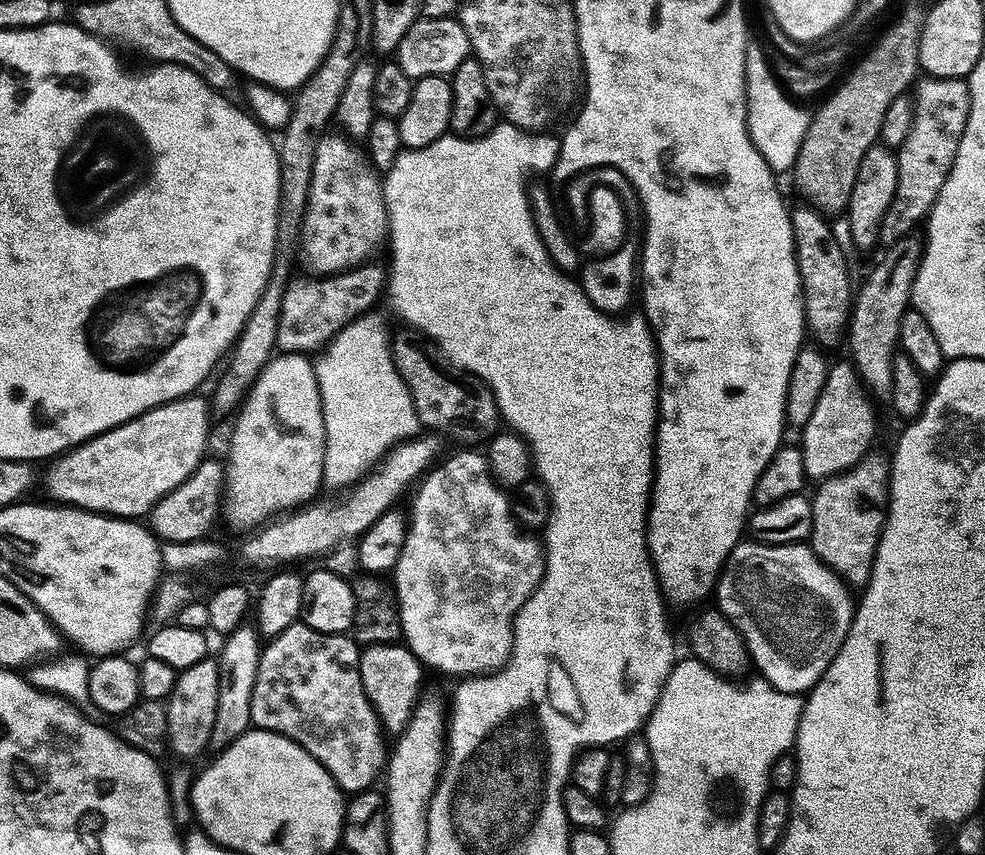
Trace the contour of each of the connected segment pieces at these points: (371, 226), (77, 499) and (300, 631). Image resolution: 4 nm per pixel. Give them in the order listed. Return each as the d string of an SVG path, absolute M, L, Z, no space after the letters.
M325 134L317 148L314 160L312 189L309 192L308 213L305 215L303 229L302 256L308 259L317 277L335 276L353 268L367 265L380 248L380 243L390 236L388 226L388 207L384 201L384 185L381 177L374 171L369 157L363 151L352 148L353 141L347 135Z
M202 394L186 396L147 411L120 428L96 436L79 448L65 453L48 474L48 492L55 503L118 519L149 517L164 497L182 486L207 458L210 436L211 401Z
M299 622L273 639L263 649L251 712L255 729L278 733L302 745L347 795L372 787L388 761L377 705L370 702L362 686L362 648L351 638L312 632Z

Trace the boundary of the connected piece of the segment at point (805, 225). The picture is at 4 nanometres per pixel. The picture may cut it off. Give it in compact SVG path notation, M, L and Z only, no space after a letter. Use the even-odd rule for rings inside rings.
M803 206L791 213L792 229L796 235L796 261L800 267L800 280L804 283L804 314L806 328L821 349L836 348L849 331L854 305L852 276L848 273L848 256L832 233L825 217L811 206Z

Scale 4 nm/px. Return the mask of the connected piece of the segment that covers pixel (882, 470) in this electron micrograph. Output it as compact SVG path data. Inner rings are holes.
M869 454L841 476L834 476L819 485L812 500L813 532L810 547L824 564L830 565L845 583L854 588L864 588L872 577L877 551L883 547L886 526L889 525L888 506L890 503L890 464L887 459Z

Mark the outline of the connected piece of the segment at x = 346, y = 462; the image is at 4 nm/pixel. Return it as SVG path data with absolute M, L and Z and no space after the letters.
M361 318L355 324L348 325L339 332L336 339L328 345L315 365L317 380L320 383L322 406L325 414L326 428L326 462L324 483L328 488L348 490L360 483L383 461L397 445L405 443L404 431L416 434L422 425L414 398L396 369L392 359L393 341L388 341L388 332L380 324L371 324L371 319Z

